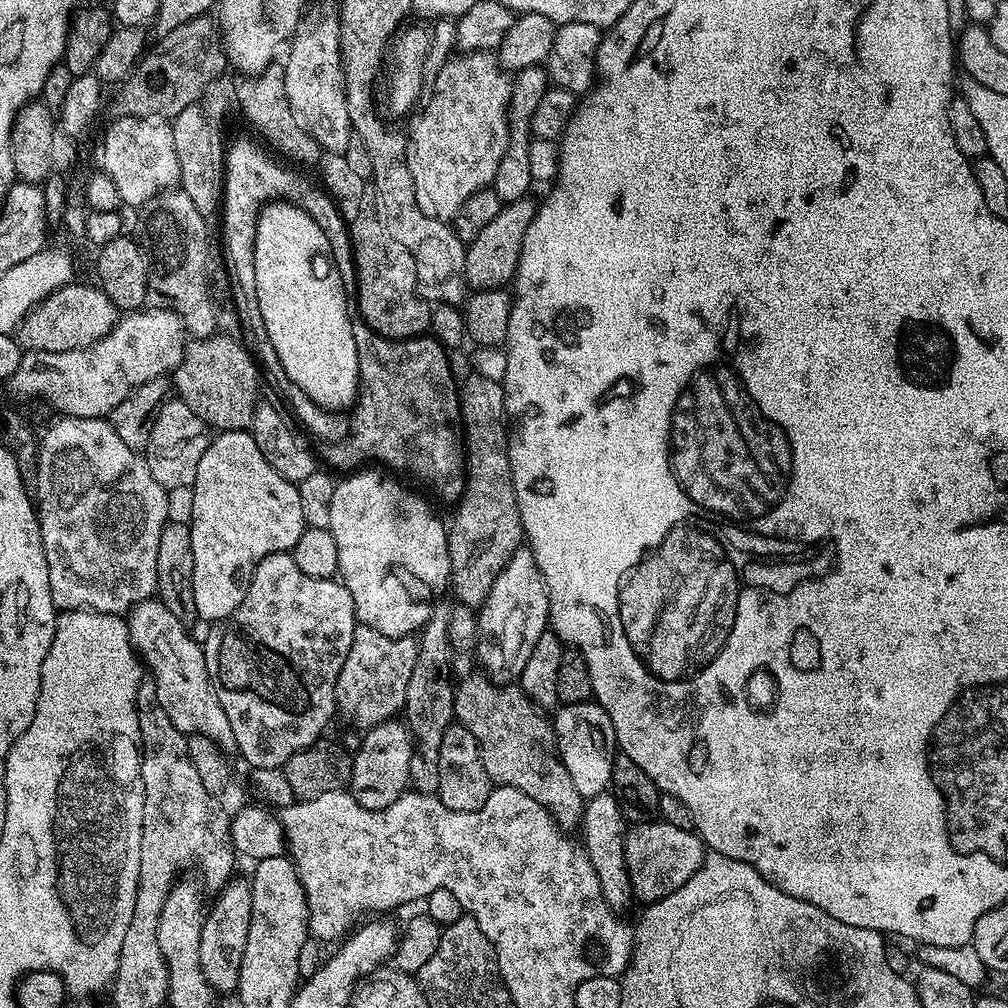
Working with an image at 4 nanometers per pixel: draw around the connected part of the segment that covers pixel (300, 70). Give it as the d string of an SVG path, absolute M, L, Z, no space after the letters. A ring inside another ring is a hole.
M335 3L316 4L305 11L300 24L296 27L296 35L287 45L288 61L282 64L284 81L286 82L286 98L290 102L290 110L304 129L311 134L314 142L325 153L344 152L354 138L350 110L346 106L344 93L344 65L340 58L340 17Z

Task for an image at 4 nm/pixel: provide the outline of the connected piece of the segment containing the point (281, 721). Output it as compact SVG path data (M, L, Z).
M275 552L262 558L262 562L258 562L250 586L246 590L246 598L242 598L242 606L238 606L238 610L234 610L234 614L225 620L215 621L209 627L212 629L209 630L208 637L203 637L202 640L208 676L218 694L218 702L222 706L222 710L226 710L226 718L230 718L230 730L234 730L235 751L240 752L241 758L249 764L249 769L283 768L284 763L291 756L298 754L298 750L310 747L325 735L324 727L327 726L328 719L337 713L336 683L338 674L342 670L342 662L346 662L346 654L350 654L350 646L354 642L354 630L357 627L354 598L350 598L350 590L346 590L346 586L339 579L309 578L306 574L302 574L302 570L298 570L294 558L286 552Z

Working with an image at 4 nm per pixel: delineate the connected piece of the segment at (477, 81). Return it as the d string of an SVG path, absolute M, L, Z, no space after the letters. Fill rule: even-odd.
M469 52L467 54L456 54L445 62L441 72L434 82L432 92L427 93L424 109L420 112L420 117L412 124L412 133L407 133L408 141L408 169L410 170L410 178L414 180L414 194L418 202L418 210L422 210L422 214L426 214L435 220L443 220L445 222L455 221L456 215L462 210L462 206L470 199L475 192L481 192L483 188L491 185L494 174L498 170L498 162L502 162L502 158L508 149L508 103L512 97L512 80L509 73L500 67L500 61L492 52Z

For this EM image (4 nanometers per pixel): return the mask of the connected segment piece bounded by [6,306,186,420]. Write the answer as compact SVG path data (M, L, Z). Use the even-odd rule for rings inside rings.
M167 306L145 307L124 315L114 330L89 348L65 352L24 352L18 370L6 381L20 396L45 400L60 416L107 417L118 402L142 382L159 380L176 371L182 362L186 333L180 316Z

